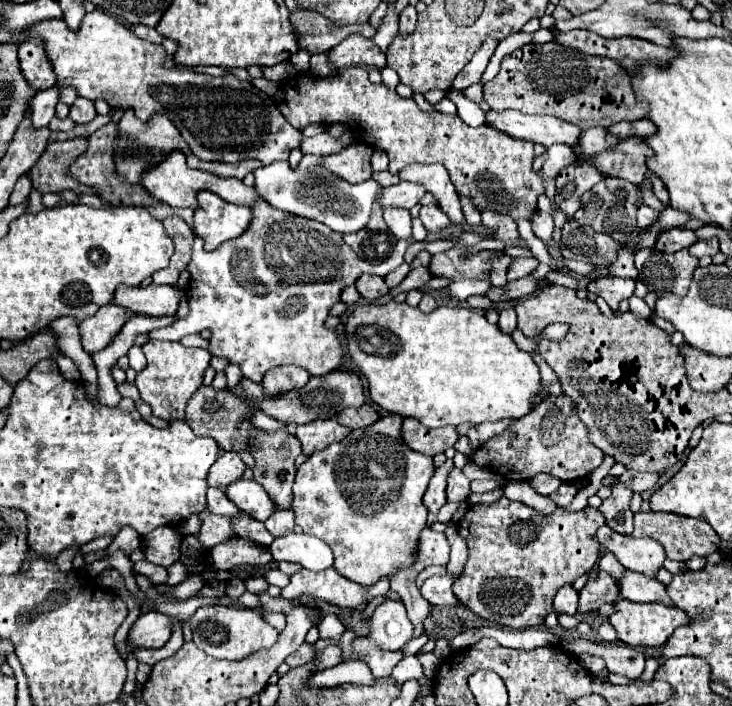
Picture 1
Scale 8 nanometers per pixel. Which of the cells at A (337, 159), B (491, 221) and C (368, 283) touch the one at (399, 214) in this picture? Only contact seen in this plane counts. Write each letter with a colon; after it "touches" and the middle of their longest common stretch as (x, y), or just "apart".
A: apart
B: apart
C: apart

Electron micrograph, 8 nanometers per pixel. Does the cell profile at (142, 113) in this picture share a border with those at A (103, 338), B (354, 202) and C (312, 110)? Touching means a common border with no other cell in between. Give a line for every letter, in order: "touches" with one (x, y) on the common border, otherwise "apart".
A: apart
B: touches (275, 161)
C: touches (286, 118)

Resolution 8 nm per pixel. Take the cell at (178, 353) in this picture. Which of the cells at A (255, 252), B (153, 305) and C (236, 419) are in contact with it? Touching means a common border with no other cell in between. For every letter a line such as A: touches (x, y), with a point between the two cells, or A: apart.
A: touches (164, 339)
B: apart
C: touches (189, 399)

